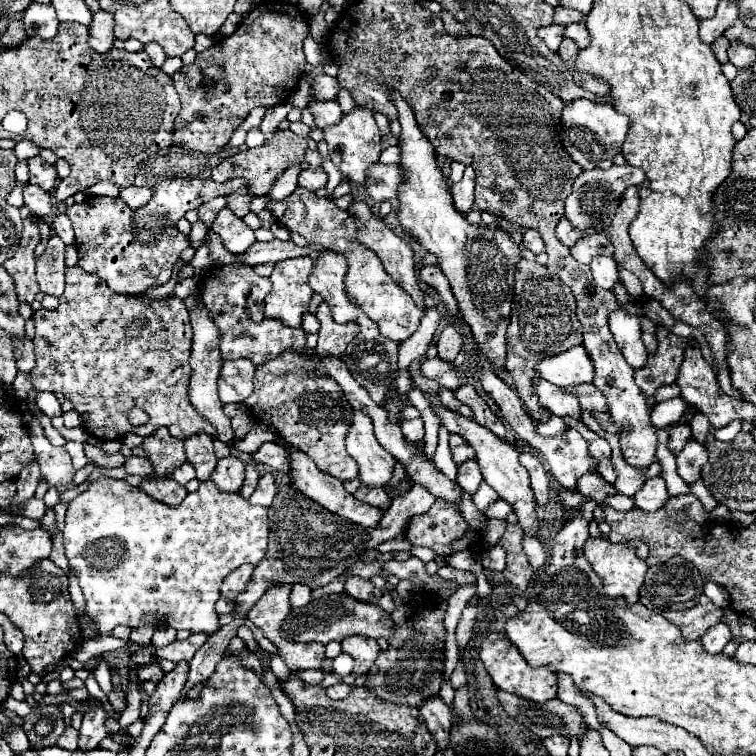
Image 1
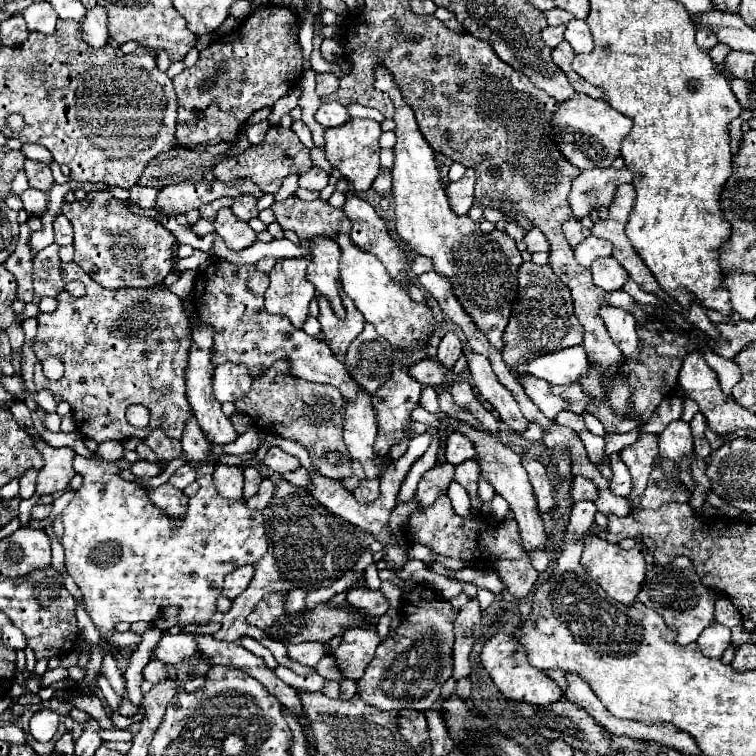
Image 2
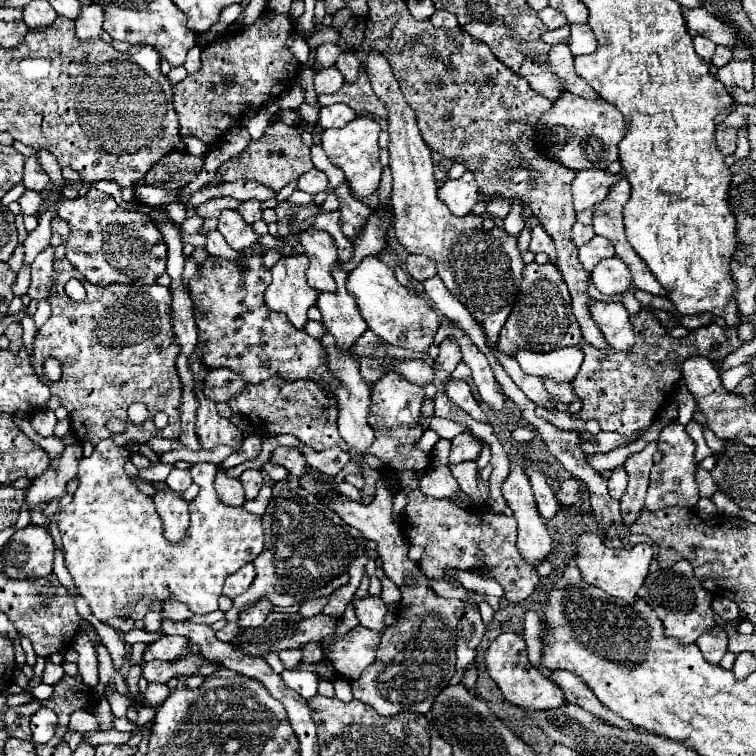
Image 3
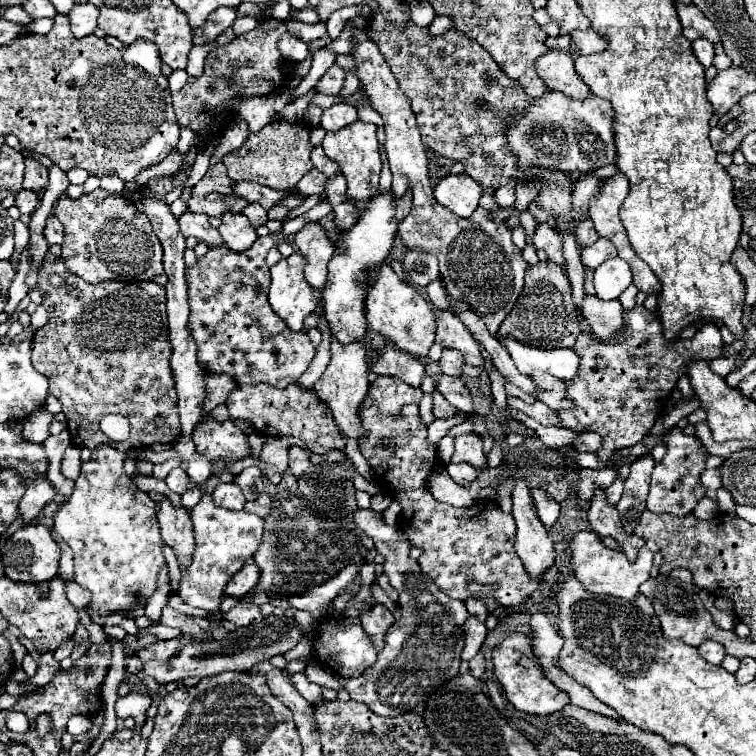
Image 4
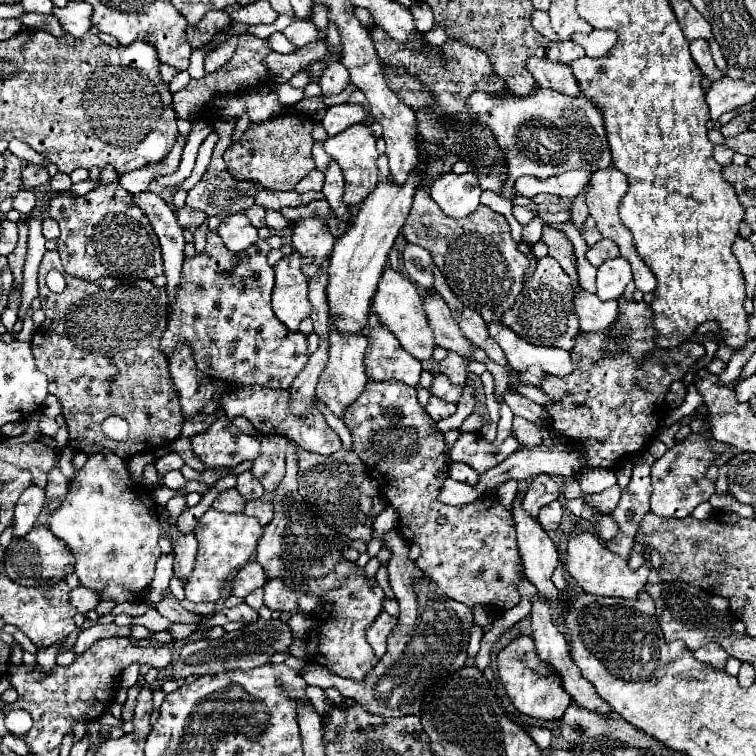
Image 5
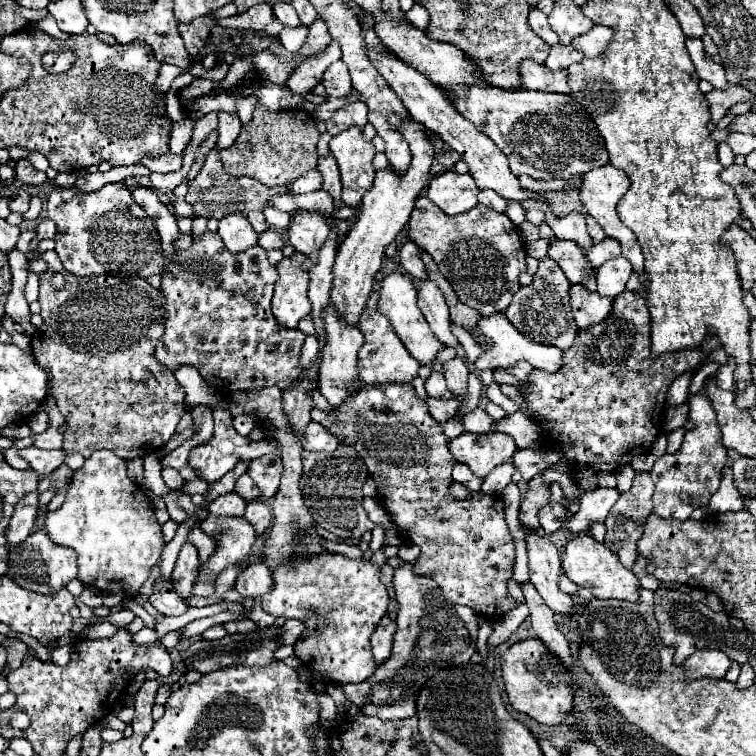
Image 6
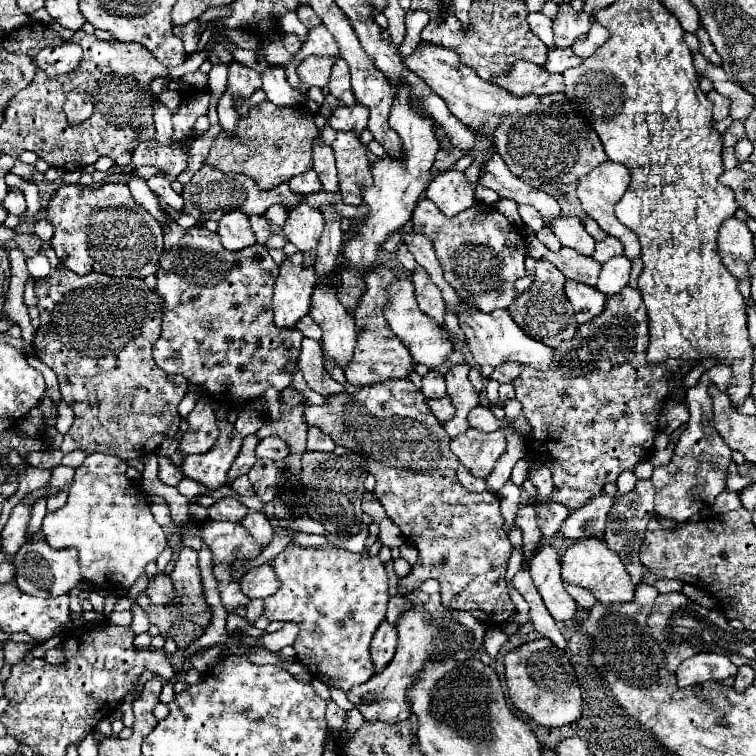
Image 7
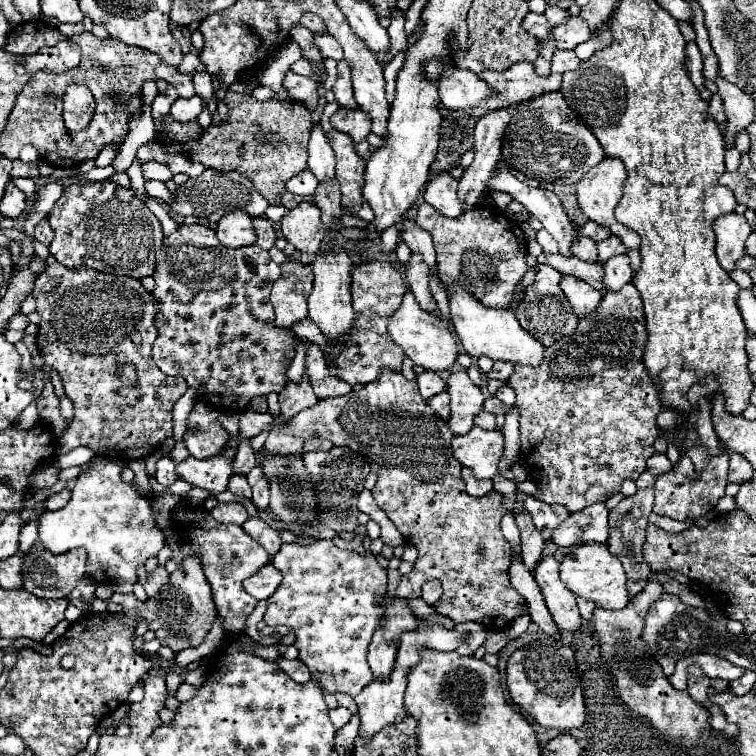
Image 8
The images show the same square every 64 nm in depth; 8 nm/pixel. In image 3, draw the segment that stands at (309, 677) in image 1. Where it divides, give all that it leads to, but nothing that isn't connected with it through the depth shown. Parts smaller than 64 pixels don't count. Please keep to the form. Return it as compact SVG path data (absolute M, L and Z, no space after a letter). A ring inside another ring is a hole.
M288 476L272 486L274 496L262 516L266 546L254 560L256 578L248 590L233 599L233 607L225 613L226 626L216 632L216 638L230 642L240 634L239 615L246 606L252 606L266 594L312 594L344 572L366 550L360 530L342 522L318 496L310 494L298 484L298 478ZM282 650L278 654L278 658L282 660L282 664L288 670L298 670L298 666L300 666L300 650Z

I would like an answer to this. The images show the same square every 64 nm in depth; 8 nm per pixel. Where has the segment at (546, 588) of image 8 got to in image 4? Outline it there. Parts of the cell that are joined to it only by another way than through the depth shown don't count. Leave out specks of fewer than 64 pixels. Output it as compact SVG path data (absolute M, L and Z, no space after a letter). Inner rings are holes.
M514 478L512 490L512 516L516 520L516 552L524 562L524 568L536 580L542 578L544 570L548 570L554 562L554 546L552 540L540 522L530 488L526 480Z

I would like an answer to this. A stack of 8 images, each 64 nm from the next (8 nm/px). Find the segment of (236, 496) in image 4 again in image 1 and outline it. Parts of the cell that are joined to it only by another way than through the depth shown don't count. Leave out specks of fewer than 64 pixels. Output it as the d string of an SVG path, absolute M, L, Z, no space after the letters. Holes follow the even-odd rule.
M236 456L220 458L212 474L212 482L224 492L238 492L244 482L244 462Z

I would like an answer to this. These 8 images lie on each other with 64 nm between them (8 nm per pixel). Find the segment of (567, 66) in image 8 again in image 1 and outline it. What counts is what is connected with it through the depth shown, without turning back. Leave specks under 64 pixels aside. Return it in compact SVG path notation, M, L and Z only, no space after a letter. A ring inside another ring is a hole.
M550 24L550 26L540 28L540 30L538 30L538 36L556 52L558 46L560 46L560 42L562 42L562 30L564 30L564 26L560 26L560 24Z

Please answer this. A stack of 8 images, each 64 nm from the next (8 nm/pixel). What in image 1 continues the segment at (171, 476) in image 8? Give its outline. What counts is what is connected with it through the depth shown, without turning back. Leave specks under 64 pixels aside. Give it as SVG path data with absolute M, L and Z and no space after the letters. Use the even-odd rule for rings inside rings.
M184 462L180 468L174 470L172 478L174 478L178 484L182 484L182 486L188 484L192 478L196 478L196 474L194 474L194 470L192 470L192 464L190 464L190 462Z

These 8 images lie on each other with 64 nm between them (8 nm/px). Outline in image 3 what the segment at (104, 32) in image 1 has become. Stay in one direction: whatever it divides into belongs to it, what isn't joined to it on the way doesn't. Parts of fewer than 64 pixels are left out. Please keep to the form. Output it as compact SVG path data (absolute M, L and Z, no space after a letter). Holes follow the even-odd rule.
M84 6L80 12L80 18L76 22L76 36L80 40L100 40L102 38L102 24L104 24L104 10L100 6Z

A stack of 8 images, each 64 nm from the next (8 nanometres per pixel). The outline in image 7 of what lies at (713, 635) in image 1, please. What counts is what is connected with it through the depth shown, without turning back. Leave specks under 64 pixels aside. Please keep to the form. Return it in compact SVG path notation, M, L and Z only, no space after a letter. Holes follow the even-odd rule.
M700 652L692 658L684 660L676 674L678 674L678 686L694 686L706 680L724 680L728 676L736 676L738 666L734 666L728 658L714 652Z

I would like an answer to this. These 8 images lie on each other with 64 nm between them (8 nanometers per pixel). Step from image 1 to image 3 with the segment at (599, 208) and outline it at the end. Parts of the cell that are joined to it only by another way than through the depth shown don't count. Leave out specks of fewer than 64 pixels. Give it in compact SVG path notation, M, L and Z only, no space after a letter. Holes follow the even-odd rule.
M580 170L572 182L572 196L574 196L574 210L584 212L600 204L612 184L616 184L624 174L610 174L606 170Z

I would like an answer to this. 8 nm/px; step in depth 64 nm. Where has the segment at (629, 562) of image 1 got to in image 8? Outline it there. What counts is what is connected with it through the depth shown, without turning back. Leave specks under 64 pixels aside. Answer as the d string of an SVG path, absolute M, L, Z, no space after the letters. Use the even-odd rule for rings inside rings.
M596 542L584 546L572 546L572 550L568 550L568 554L560 564L560 578L572 592L596 602L596 606L600 608L618 610L624 608L630 600L626 588L626 574L624 568L620 566L620 560L614 554L610 554L606 546L600 546Z

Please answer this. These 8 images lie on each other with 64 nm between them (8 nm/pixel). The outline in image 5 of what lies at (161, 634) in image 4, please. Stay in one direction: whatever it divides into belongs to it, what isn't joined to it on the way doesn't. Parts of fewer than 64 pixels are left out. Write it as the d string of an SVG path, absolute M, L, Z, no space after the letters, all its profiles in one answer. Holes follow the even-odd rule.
M172 624L166 632L168 632L174 640L184 640L184 638L188 638L194 630L198 630L196 624L192 624L192 626L188 626L188 624Z

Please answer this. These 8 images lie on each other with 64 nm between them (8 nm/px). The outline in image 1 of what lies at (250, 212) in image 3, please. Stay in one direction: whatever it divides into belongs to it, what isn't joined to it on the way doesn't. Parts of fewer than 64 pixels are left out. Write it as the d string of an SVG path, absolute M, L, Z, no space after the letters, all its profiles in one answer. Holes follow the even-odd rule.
M244 188L244 190L236 190L236 194L228 194L228 196L226 196L228 208L230 208L238 218L242 218L244 214L250 212L250 200L252 200L252 196L248 194L246 188Z

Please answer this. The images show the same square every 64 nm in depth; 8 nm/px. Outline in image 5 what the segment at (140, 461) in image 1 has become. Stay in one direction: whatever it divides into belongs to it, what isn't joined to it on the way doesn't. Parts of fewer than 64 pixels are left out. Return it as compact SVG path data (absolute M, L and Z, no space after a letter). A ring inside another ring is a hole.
M170 452L170 454L162 456L162 458L158 458L158 460L156 460L158 478L162 480L162 478L166 476L166 472L170 472L170 470L174 470L174 468L182 468L182 464L184 464L184 460L182 460L176 452Z

